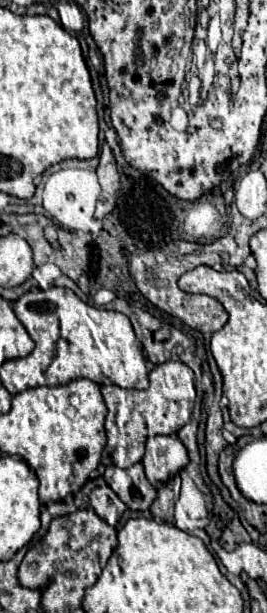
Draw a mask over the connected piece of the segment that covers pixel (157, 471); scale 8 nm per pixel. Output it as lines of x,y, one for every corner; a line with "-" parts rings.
155,435
145,443
145,455
141,463
149,483
157,489
165,481
173,479
175,473
189,463
189,457
177,435

